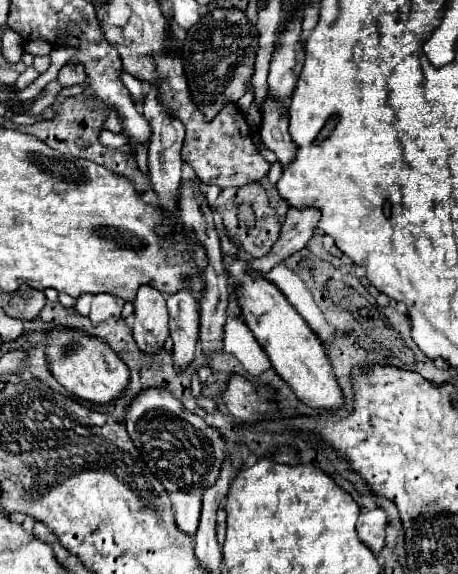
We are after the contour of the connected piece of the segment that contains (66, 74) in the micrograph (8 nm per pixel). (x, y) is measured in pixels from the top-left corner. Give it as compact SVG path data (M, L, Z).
M77 63L77 65L65 65L61 71L59 71L59 83L63 85L63 87L71 87L71 85L79 85L79 83L83 83L85 81L85 69L81 67L81 63Z

